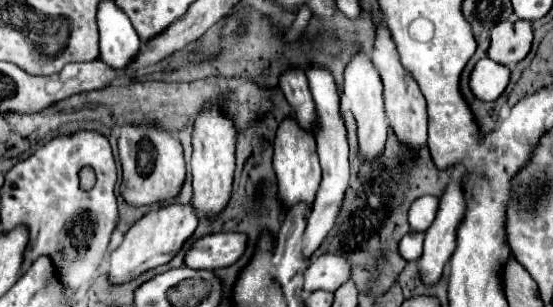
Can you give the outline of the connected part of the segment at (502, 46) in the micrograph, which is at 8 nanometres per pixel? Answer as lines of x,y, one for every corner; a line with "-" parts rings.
499,22
491,32
491,46
487,56
499,64
513,66
529,54
531,42
531,22

